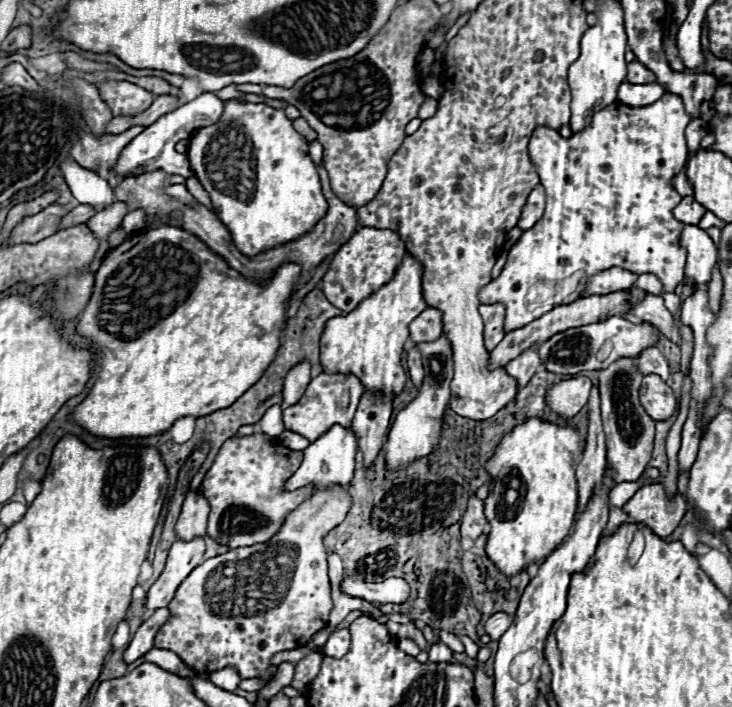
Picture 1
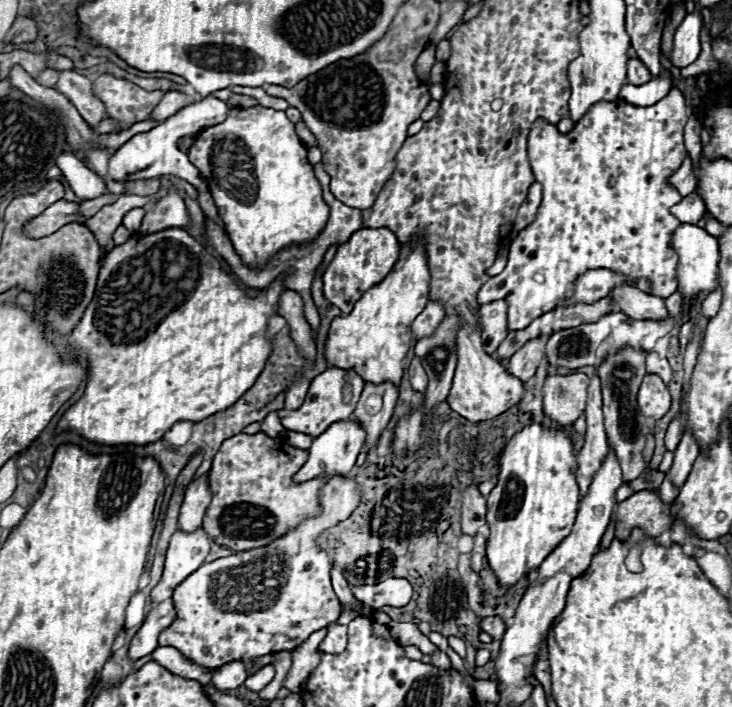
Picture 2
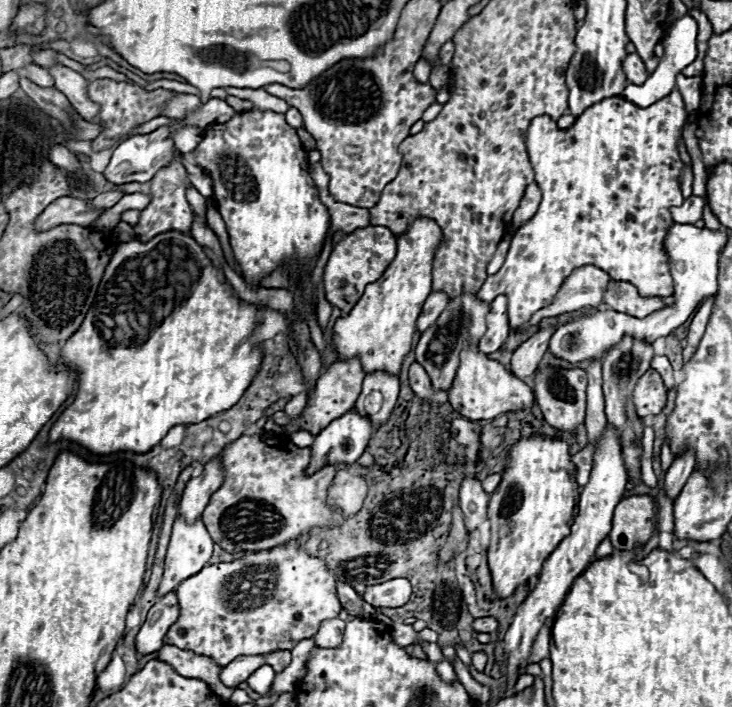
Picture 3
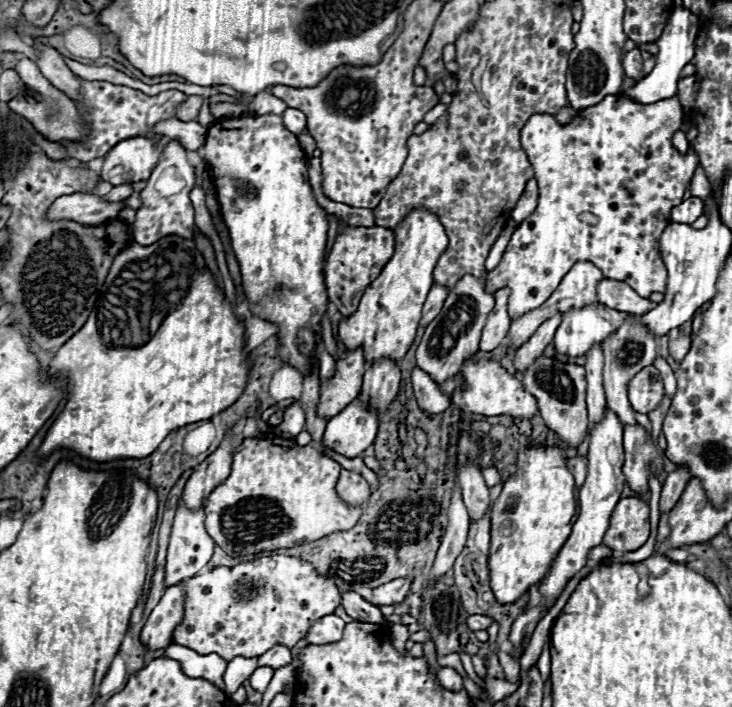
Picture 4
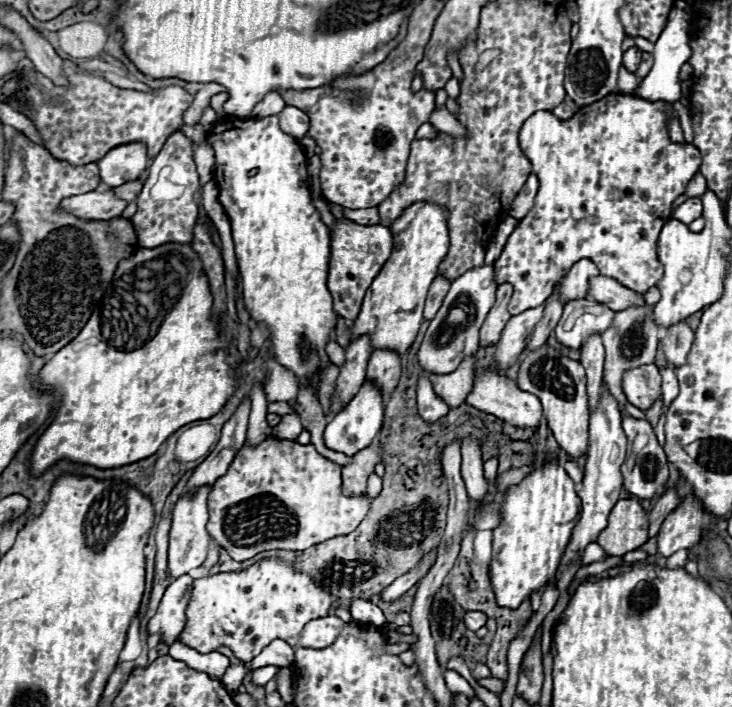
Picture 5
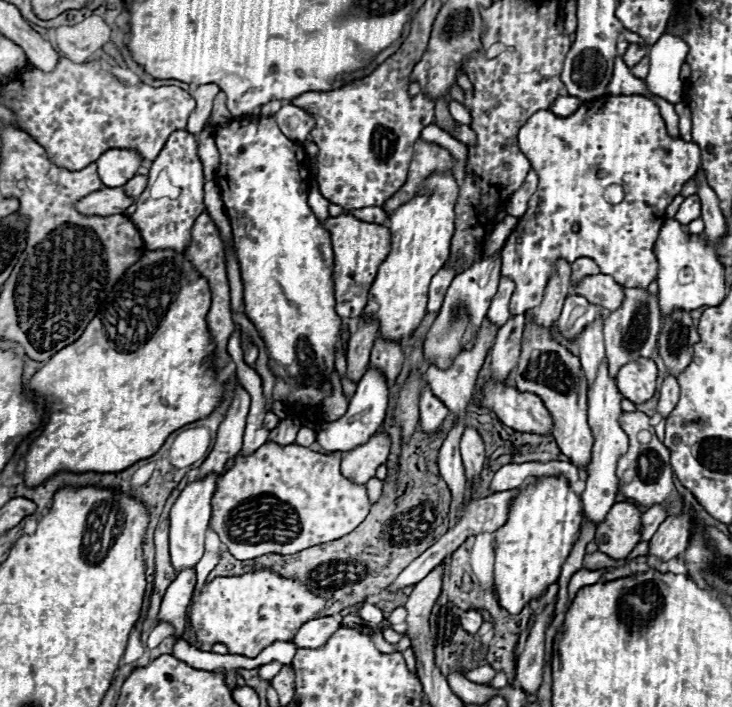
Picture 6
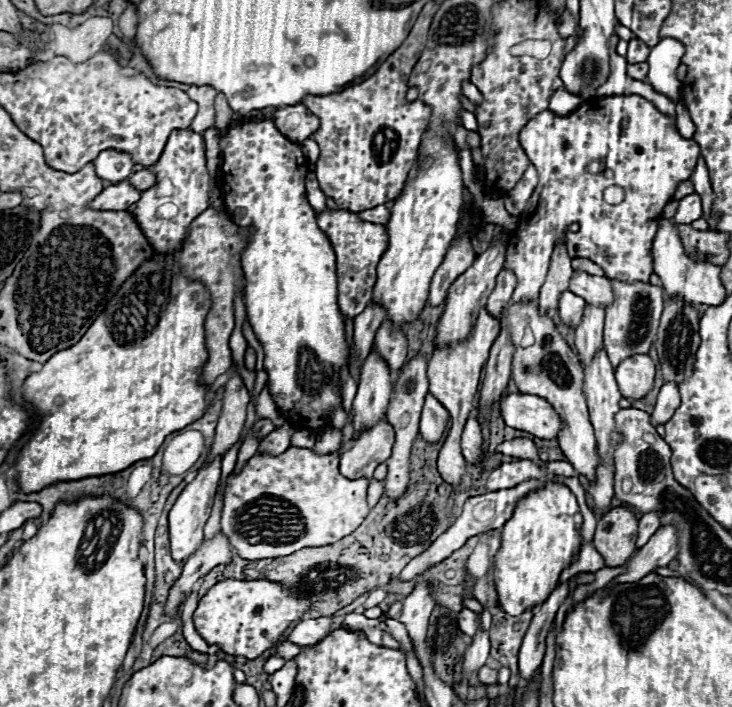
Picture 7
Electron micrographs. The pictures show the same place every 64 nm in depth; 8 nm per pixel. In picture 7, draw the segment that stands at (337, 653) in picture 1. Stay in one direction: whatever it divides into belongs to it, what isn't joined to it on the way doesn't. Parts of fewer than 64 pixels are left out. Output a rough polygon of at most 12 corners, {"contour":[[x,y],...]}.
{"contour":[[332,618],[300,620],[286,640],[314,646],[330,632]]}

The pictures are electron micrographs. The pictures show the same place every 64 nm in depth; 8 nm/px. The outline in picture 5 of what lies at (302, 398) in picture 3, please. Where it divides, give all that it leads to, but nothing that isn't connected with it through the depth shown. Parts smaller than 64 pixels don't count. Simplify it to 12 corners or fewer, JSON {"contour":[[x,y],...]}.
{"contour":[[296,412],[282,416],[274,428],[280,440],[296,440],[304,430]]}

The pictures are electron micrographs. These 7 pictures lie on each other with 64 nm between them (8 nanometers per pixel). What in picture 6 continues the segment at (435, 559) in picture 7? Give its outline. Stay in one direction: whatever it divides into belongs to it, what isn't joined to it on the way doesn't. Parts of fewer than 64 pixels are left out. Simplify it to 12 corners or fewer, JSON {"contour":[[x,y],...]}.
{"contour":[[520,488],[470,500],[460,522],[390,584],[420,582],[468,536],[506,522]]}

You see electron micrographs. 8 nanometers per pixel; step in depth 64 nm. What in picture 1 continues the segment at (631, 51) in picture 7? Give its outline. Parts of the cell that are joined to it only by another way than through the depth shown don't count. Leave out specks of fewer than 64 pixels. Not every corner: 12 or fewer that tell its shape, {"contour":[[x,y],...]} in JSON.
{"contour":[[634,60],[628,64],[632,84],[652,84],[656,76]]}

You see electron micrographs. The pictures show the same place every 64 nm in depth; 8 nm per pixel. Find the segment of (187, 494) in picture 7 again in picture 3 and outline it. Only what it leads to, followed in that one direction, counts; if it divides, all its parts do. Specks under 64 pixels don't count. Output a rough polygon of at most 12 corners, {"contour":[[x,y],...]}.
{"contour":[[176,518],[158,596],[202,570],[214,542],[200,520]]}

